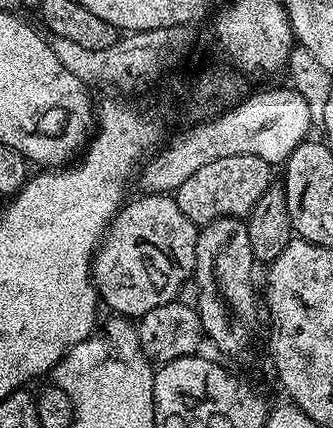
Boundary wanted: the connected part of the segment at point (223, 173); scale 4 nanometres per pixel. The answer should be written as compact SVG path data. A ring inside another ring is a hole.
M220 157L209 165L201 165L201 169L174 192L173 198L181 213L197 225L218 219L243 219L251 214L253 205L261 201L261 193L272 186L271 171L272 164L261 161L261 157Z

